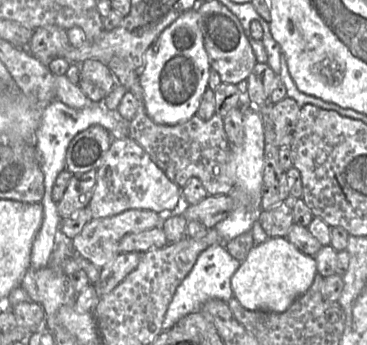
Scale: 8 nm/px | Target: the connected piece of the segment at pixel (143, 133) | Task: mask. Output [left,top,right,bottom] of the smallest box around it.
[128,78,235,196]

